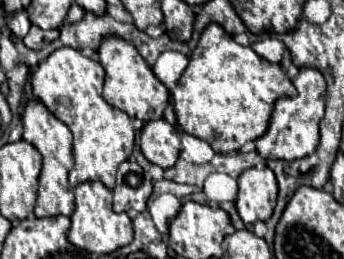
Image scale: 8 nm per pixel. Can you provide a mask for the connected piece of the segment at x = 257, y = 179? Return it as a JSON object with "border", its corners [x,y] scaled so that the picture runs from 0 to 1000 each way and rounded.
{"border":[[[721,649],[692,680],[692,764],[686,803],[698,842],[715,865],[738,865],[744,849],[779,849],[802,795],[808,710],[797,664],[767,649]]]}

